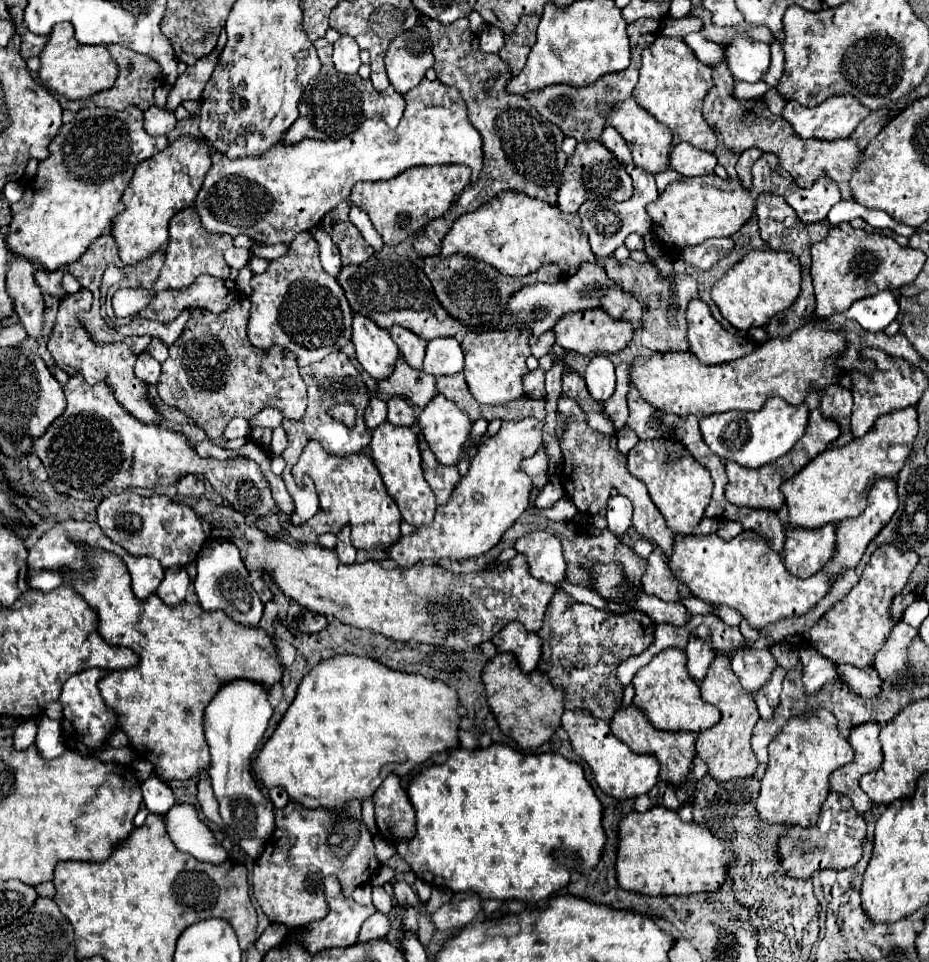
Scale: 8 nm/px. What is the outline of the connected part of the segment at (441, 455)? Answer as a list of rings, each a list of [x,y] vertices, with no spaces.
[[[442,394],[428,402],[418,418],[418,424],[430,450],[444,466],[456,466],[468,456],[472,422],[454,402]]]

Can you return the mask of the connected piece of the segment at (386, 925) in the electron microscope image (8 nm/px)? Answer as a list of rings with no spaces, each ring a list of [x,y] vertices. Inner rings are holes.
[[[374,912],[360,928],[360,936],[358,942],[368,942],[368,940],[376,940],[376,938],[384,938],[390,930],[390,918],[386,914]]]

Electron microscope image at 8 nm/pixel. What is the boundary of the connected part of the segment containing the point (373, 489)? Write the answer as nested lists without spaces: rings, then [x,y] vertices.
[[[310,442],[304,448],[298,464],[294,464],[292,476],[298,486],[302,486],[302,476],[312,478],[322,508],[314,518],[310,518],[302,526],[294,526],[294,524],[282,526],[294,540],[304,544],[316,544],[320,534],[326,532],[336,534],[346,524],[352,526],[352,544],[356,546],[356,550],[384,552],[400,540],[402,516],[398,512],[398,506],[394,504],[394,500],[390,500],[378,468],[374,468],[372,458],[368,458],[364,452],[338,458],[338,456],[330,456],[318,442]]]

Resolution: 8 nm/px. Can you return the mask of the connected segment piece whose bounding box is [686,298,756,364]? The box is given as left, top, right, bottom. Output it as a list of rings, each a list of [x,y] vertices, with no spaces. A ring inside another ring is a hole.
[[[700,298],[688,304],[686,326],[690,352],[696,354],[702,364],[722,364],[738,360],[756,348],[756,342],[752,338],[726,332],[722,324],[712,318],[710,308]]]

